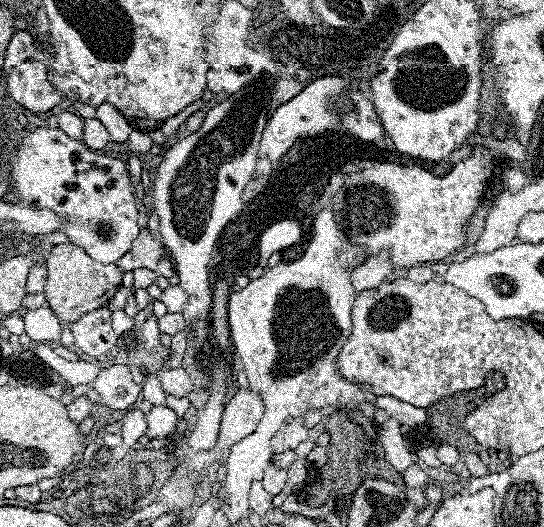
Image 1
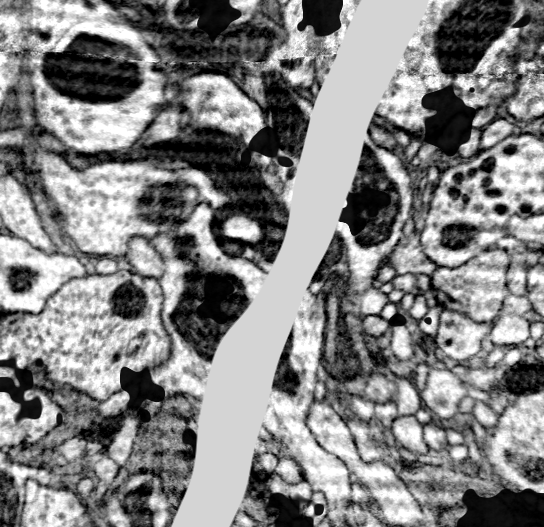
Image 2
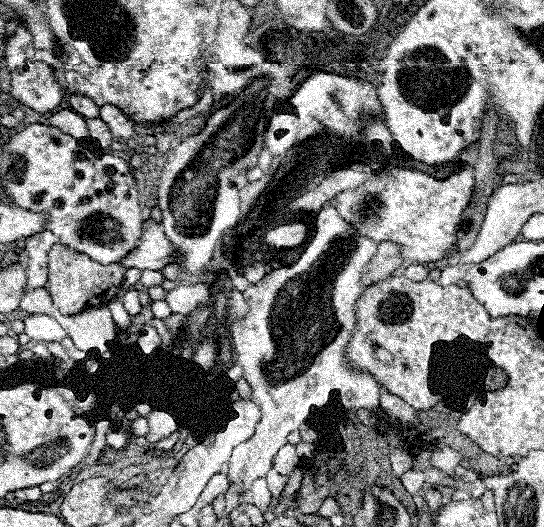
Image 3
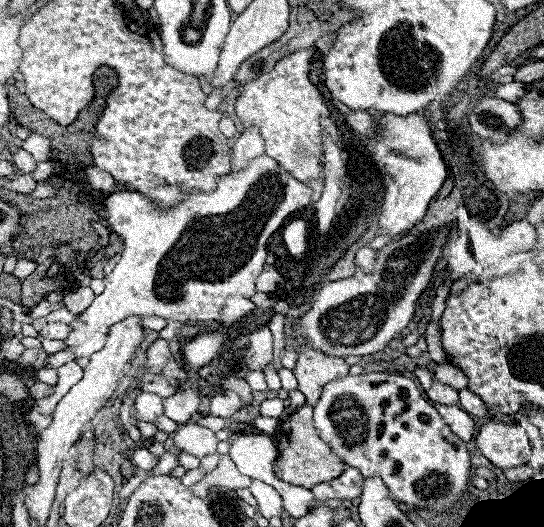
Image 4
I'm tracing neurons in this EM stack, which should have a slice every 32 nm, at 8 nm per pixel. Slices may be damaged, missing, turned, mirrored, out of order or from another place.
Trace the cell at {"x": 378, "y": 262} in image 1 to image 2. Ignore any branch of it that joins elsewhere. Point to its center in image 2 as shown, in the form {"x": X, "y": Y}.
{"x": 149, "y": 264}

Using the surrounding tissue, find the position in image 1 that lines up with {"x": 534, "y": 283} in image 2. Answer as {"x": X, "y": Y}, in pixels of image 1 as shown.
{"x": 19, "y": 279}

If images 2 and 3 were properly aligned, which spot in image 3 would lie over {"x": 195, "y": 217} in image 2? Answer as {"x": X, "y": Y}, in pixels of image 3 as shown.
{"x": 333, "y": 223}

